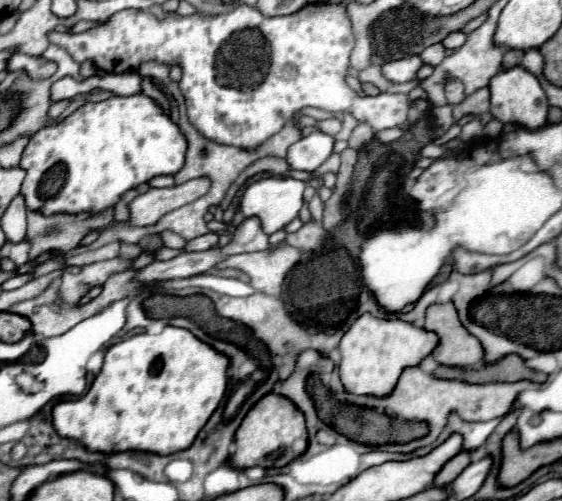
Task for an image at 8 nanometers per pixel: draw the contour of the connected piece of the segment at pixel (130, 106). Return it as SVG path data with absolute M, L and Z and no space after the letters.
M135 93L131 97L113 95L105 101L85 103L61 123L47 125L31 137L21 159L21 167L27 173L21 195L25 197L29 209L45 215L81 211L99 213L113 207L125 191L135 189L157 175L175 175L185 163L185 151L187 137L151 97L143 93Z

